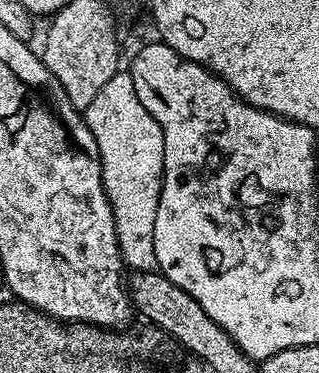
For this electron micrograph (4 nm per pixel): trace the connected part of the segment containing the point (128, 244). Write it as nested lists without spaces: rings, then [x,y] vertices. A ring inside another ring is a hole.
[[[119,71],[100,88],[99,95],[91,105],[83,110],[83,116],[91,135],[95,135],[95,143],[99,147],[101,160],[101,178],[107,199],[111,203],[111,211],[115,215],[115,231],[119,239],[121,257],[130,270],[139,273],[151,273],[157,269],[155,259],[155,215],[159,211],[161,198],[161,178],[165,175],[165,144],[163,131],[159,123],[139,103],[139,95],[135,95],[135,83],[131,83],[131,75],[127,71]]]

